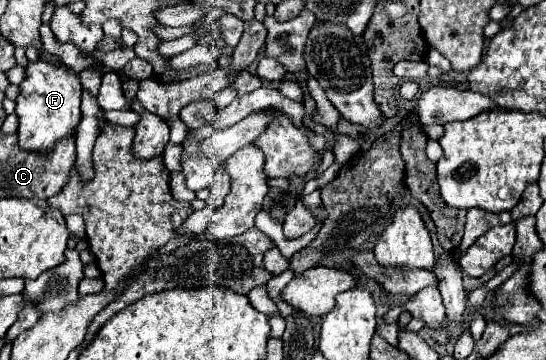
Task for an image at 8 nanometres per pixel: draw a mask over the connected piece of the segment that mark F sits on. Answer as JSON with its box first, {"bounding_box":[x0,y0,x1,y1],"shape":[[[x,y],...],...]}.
{"bounding_box":[16,59,82,151],"shape":[[[46,59],[30,61],[24,67],[26,79],[18,85],[20,95],[16,99],[16,115],[20,119],[18,139],[20,147],[28,151],[46,151],[54,147],[54,143],[66,135],[74,135],[74,127],[80,123],[80,101],[82,101],[82,85],[78,73],[66,67],[56,67],[54,63],[46,63]]]}

